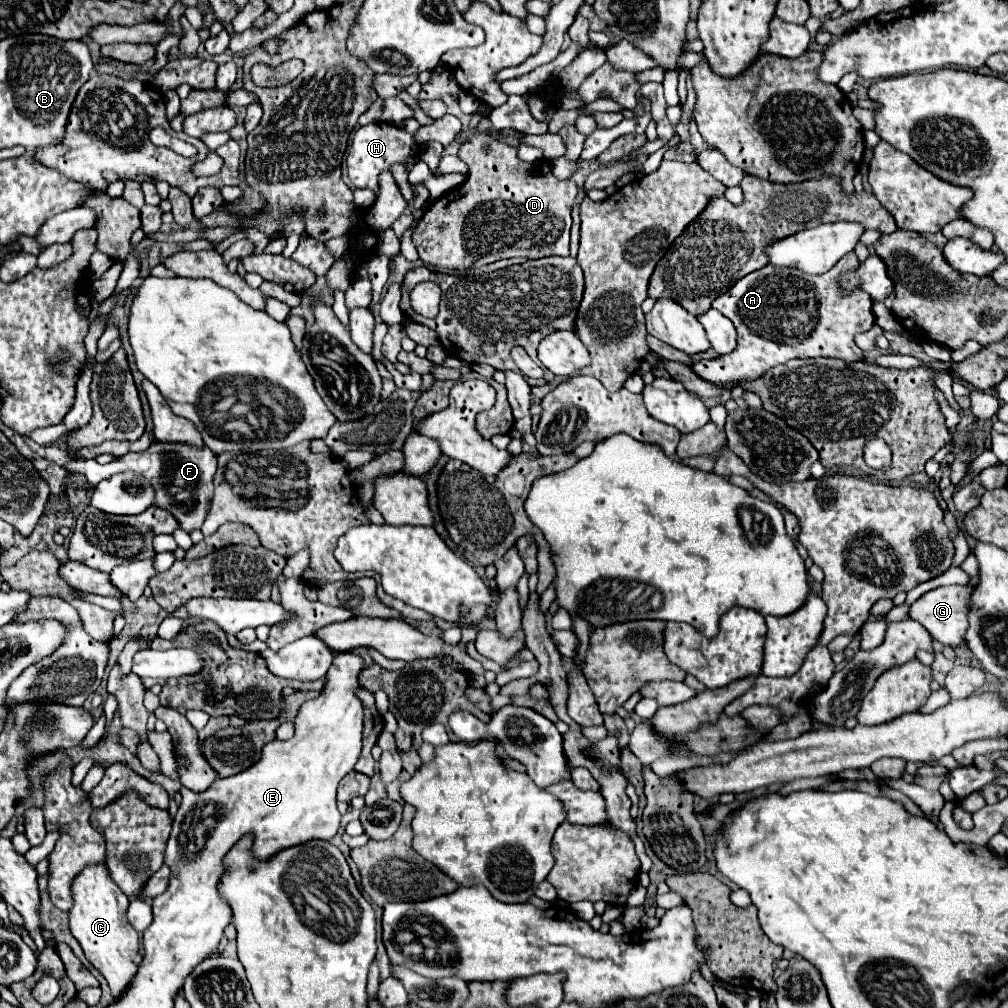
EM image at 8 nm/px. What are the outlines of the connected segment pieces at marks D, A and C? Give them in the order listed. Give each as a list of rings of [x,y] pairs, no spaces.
[[[471,134],[467,142],[461,144],[459,158],[469,166],[467,180],[437,198],[423,214],[419,224],[413,228],[411,240],[419,252],[419,258],[427,266],[469,270],[479,268],[503,258],[545,258],[545,256],[569,256],[569,228],[571,228],[571,206],[579,192],[573,180],[557,180],[551,174],[549,160],[541,164],[521,162],[517,158],[517,148],[507,146],[487,134]]]
[[[849,252],[821,276],[767,264],[737,280],[737,284],[733,284],[725,294],[719,294],[711,304],[735,324],[737,348],[725,356],[695,362],[693,370],[713,384],[729,384],[755,380],[769,368],[791,358],[827,356],[845,362],[863,360],[865,356],[855,344],[855,336],[867,332],[875,324],[873,300],[863,288],[847,292],[839,282],[845,272],[855,272],[859,264],[857,254]]]
[[[87,864],[71,884],[73,906],[69,910],[71,934],[79,940],[87,960],[105,976],[113,996],[123,994],[141,962],[139,934],[129,926],[125,912],[129,898],[113,884],[105,864]]]

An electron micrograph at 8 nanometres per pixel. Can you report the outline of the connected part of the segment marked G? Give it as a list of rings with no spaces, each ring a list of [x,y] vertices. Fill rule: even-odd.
[[[941,586],[929,590],[911,604],[909,614],[923,624],[935,640],[945,646],[957,646],[965,640],[971,592],[971,586]]]

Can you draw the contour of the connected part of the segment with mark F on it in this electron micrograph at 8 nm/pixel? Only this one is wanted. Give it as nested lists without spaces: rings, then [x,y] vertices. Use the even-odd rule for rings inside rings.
[[[153,442],[151,448],[147,448],[145,452],[125,454],[123,458],[115,458],[109,464],[97,464],[95,460],[75,460],[65,468],[69,472],[83,472],[91,486],[113,476],[115,472],[129,470],[129,472],[137,472],[139,476],[145,476],[145,480],[153,484],[155,506],[165,508],[167,512],[173,512],[175,520],[179,522],[179,528],[191,534],[195,528],[201,528],[201,524],[205,522],[205,516],[209,514],[209,506],[213,498],[213,476],[217,470],[217,456],[209,452],[209,448],[205,446],[189,448],[187,444]]]

